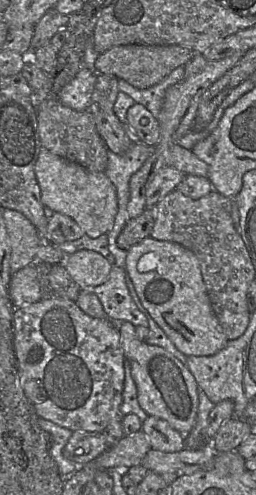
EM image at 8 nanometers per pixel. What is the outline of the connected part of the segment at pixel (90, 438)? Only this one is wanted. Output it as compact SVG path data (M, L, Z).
M73 431L63 449L63 455L78 466L85 465L109 448L104 432Z

